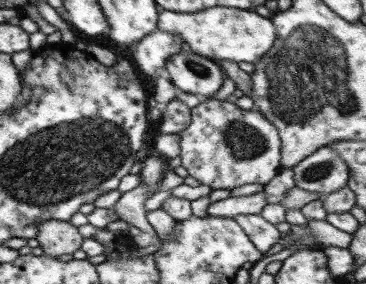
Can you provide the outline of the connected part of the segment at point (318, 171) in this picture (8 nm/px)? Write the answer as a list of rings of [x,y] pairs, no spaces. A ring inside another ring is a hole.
[[[327,146],[318,148],[296,166],[293,166],[295,186],[305,191],[319,192],[326,198],[334,190],[347,186],[349,164],[338,152]]]

